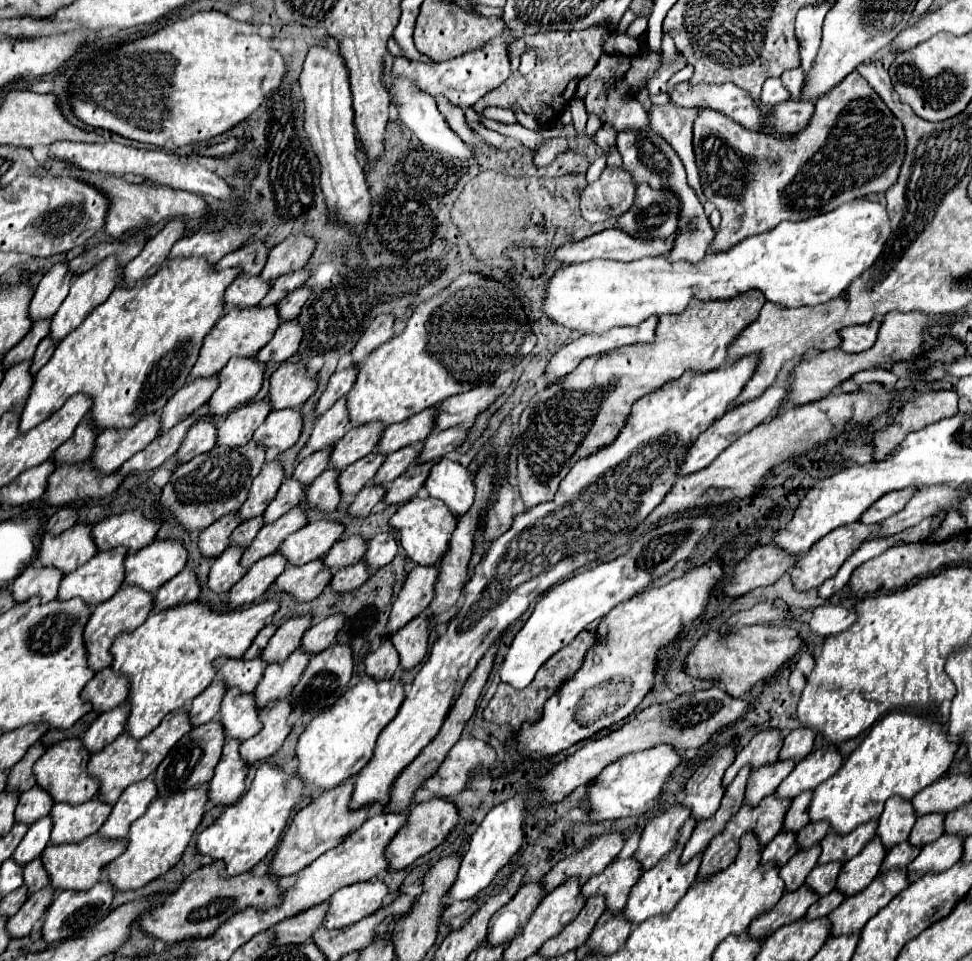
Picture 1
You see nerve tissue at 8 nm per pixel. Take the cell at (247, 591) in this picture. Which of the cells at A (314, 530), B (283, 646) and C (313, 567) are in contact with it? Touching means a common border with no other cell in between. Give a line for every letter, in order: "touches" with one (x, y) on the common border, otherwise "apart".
A: touches (282, 556)
B: apart
C: touches (275, 579)

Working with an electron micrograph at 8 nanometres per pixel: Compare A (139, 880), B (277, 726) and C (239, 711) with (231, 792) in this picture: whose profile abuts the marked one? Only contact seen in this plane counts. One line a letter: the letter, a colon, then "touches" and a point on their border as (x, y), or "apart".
A: touches (207, 794)
B: touches (240, 755)
C: touches (234, 739)

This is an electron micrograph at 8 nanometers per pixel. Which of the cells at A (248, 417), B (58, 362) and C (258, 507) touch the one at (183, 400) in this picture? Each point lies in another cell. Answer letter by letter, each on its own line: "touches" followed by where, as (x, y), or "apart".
A: apart
B: touches (171, 397)
C: apart

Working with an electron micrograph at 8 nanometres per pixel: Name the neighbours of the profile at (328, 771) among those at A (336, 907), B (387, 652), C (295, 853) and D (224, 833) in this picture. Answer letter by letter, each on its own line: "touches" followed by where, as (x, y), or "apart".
A: apart
B: touches (377, 678)
C: touches (337, 785)
D: touches (299, 777)

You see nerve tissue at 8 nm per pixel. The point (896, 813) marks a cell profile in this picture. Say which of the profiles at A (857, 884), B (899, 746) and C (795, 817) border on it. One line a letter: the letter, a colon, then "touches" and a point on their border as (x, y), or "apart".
A: touches (881, 842)
B: touches (890, 798)
C: apart

